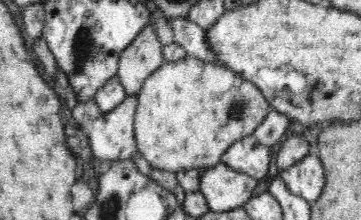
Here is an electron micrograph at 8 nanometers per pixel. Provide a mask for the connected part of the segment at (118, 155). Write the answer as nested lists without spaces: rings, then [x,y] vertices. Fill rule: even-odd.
[[[137,96],[125,99],[110,112],[102,113],[99,119],[83,131],[82,136],[90,141],[95,158],[103,160],[131,159],[137,146],[134,134],[134,115]]]

